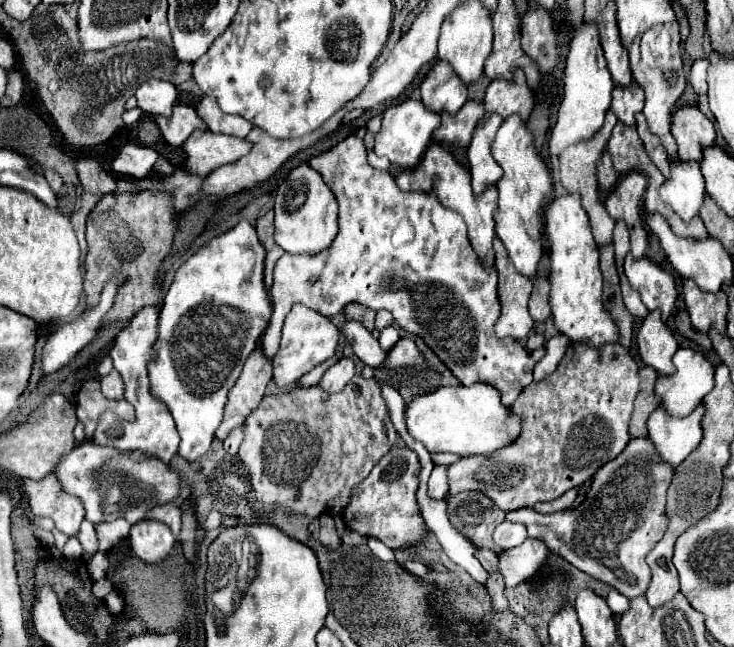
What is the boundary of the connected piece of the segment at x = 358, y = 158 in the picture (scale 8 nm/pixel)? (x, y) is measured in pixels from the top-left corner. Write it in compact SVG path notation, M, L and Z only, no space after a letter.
M349 135L347 139L343 139L341 143L337 143L333 149L313 157L309 161L309 165L321 173L323 181L327 183L327 187L331 189L337 203L339 203L339 233L335 237L335 241L331 243L329 249L321 251L321 253L315 253L315 255L289 255L285 253L277 265L275 265L275 271L273 271L273 285L271 285L271 299L273 299L273 317L271 317L271 323L263 335L263 341L261 341L261 353L267 357L267 359L273 359L273 355L277 353L277 347L279 347L279 341L281 341L281 327L283 327L283 321L285 321L285 315L291 311L291 305L295 303L303 303L327 317L339 313L347 303L359 303L363 307L369 307L373 311L381 311L381 309L387 309L393 313L395 321L399 323L401 329L405 329L407 333L413 333L413 335L419 335L427 347L451 369L451 373L461 381L461 385L473 385L473 383L489 383L489 385L495 385L501 395L503 395L503 405L513 405L513 401L519 397L519 393L533 381L533 367L535 367L535 361L531 357L531 353L517 341L517 339L499 339L495 335L495 321L499 319L501 315L501 305L499 305L499 295L497 295L497 269L495 267L483 267L483 263L479 261L477 253L473 251L471 243L469 243L469 237L467 237L467 225L463 221L463 217L447 207L443 207L435 193L423 193L423 191L401 191L395 177L389 173L389 171L379 171L379 169L373 169L369 163L367 163L367 149L365 149L365 143L363 139L355 137L355 135Z

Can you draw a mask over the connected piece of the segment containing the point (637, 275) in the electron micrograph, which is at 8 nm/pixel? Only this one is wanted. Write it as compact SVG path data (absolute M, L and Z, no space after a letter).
M631 253L625 259L625 275L631 281L631 285L639 291L645 307L649 311L661 309L661 315L667 321L669 315L673 313L677 299L673 277L647 257L633 259Z

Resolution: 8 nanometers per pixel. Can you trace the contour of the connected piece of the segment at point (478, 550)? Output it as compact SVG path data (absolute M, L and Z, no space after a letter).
M475 545L475 557L479 559L479 563L481 563L489 573L493 573L493 571L499 569L499 555L497 555L495 551L491 551L491 549L487 549L487 547L477 547L477 545Z

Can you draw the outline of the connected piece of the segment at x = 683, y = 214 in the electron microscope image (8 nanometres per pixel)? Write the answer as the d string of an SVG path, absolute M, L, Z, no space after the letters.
M669 159L669 163L671 175L659 187L659 195L683 221L689 221L699 213L703 205L705 179L695 161Z

